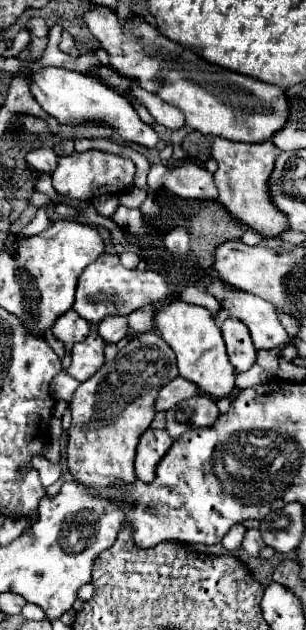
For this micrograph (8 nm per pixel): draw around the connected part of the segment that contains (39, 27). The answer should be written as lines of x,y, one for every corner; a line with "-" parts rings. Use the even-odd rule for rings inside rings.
33,17
27,27
29,27
29,33
33,37
47,37
49,35
49,27
45,25
45,21
41,17

